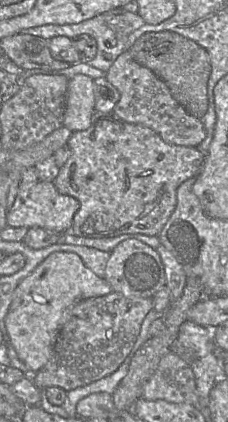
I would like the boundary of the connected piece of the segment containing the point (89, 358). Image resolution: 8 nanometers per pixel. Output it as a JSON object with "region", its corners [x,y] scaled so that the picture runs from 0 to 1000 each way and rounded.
{"region":[[[500,690],[351,713],[263,782],[215,855],[145,884],[145,908],[171,922],[263,917],[298,929],[491,886],[570,836],[632,754],[667,732],[671,704],[561,706]]]}

